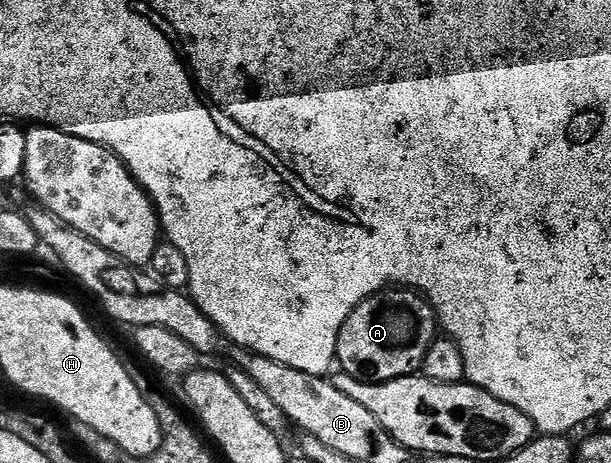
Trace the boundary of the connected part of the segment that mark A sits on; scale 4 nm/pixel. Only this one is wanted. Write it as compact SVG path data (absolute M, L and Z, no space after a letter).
M389 288L367 298L351 314L338 336L336 361L339 369L344 369L352 378L365 378L368 384L393 382L396 378L415 375L423 367L432 343L438 337L438 315L435 306L423 294L411 288Z

